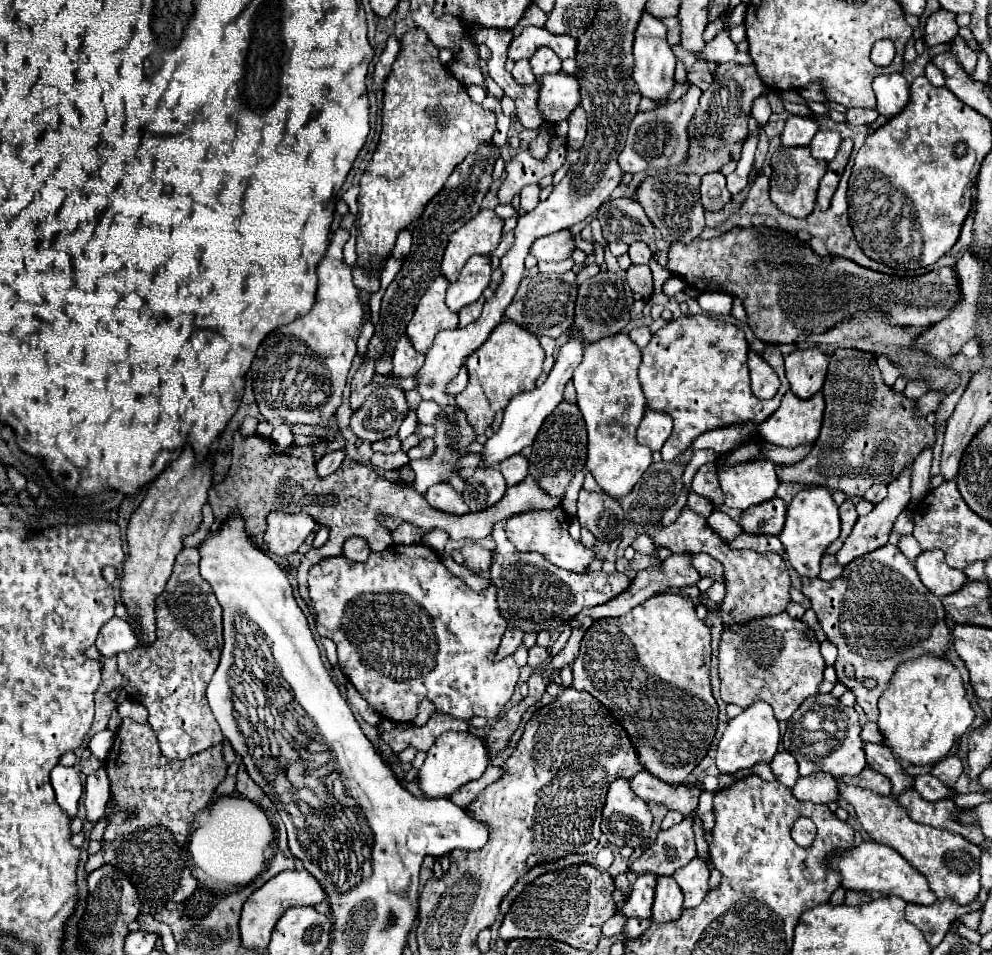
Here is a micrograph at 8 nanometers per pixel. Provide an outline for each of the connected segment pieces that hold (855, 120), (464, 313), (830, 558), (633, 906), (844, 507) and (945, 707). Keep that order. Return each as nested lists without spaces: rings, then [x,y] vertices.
[[[850,109],[846,113],[846,119],[850,125],[870,125],[874,123],[878,113],[874,109]]]
[[[480,297],[476,303],[466,305],[466,307],[458,313],[458,315],[460,315],[460,325],[464,327],[464,325],[476,321],[476,319],[480,317],[480,313],[482,313],[482,305],[484,305],[484,297]]]
[[[824,555],[822,557],[822,571],[820,571],[820,579],[824,579],[824,581],[832,581],[832,579],[836,579],[836,577],[840,577],[842,575],[842,565],[838,565],[838,561],[836,561],[836,557],[834,555]]]
[[[652,873],[638,875],[636,883],[632,885],[630,899],[622,905],[620,913],[624,917],[640,917],[648,919],[652,911],[652,901],[654,901],[654,889],[656,889],[656,879]]]
[[[846,499],[842,505],[840,505],[840,521],[842,521],[842,533],[840,533],[840,539],[846,541],[854,523],[858,519],[858,513],[856,513],[856,507],[850,499]]]
[[[918,657],[904,661],[890,679],[888,689],[878,699],[878,727],[886,745],[896,757],[914,765],[934,765],[954,745],[956,735],[964,735],[974,721],[974,709],[966,699],[958,669],[940,657]]]

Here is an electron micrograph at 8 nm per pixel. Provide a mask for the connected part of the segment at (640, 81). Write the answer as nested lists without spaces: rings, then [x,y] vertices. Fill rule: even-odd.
[[[644,11],[644,17],[640,17],[638,27],[636,27],[636,41],[634,41],[634,71],[632,71],[632,79],[636,81],[638,89],[642,95],[650,97],[650,99],[664,99],[666,93],[672,89],[674,85],[674,65],[676,65],[676,57],[666,41],[666,25],[662,23],[662,19],[650,15]]]

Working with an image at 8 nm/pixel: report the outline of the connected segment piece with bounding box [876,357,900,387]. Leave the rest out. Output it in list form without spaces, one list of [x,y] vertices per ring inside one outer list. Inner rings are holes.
[[[878,357],[878,369],[882,369],[882,377],[886,381],[886,385],[894,385],[894,381],[900,377],[900,369],[896,365],[892,365],[886,357]]]

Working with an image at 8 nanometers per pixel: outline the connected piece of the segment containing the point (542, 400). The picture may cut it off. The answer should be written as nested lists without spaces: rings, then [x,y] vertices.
[[[570,335],[570,341],[566,345],[562,345],[560,353],[558,353],[558,359],[548,375],[548,379],[544,381],[542,387],[536,387],[534,391],[528,391],[528,393],[520,393],[518,397],[514,397],[506,411],[504,411],[504,419],[502,419],[502,425],[500,429],[484,443],[482,447],[482,465],[484,467],[496,467],[500,465],[504,459],[508,459],[510,455],[516,455],[520,453],[524,447],[532,445],[532,441],[536,439],[536,433],[542,425],[542,421],[554,411],[554,405],[558,405],[558,401],[562,401],[562,391],[564,391],[564,385],[566,381],[570,381],[574,369],[580,365],[582,361],[582,353],[584,353],[584,339],[580,335]]]

